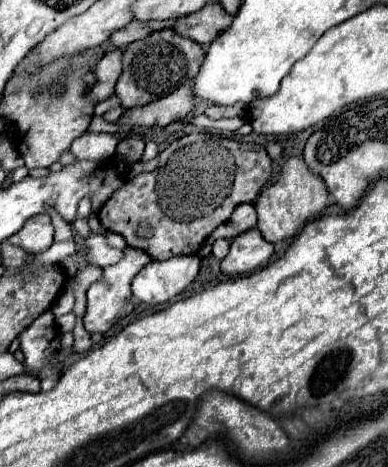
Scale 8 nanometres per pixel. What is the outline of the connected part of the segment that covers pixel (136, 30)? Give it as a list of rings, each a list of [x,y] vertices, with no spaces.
[[[132,20],[128,26],[120,28],[118,32],[114,32],[108,40],[112,46],[116,48],[124,48],[126,44],[134,42],[134,40],[142,40],[142,36],[148,36],[150,32],[158,30],[158,28],[172,28],[174,22],[142,22],[142,20]]]

